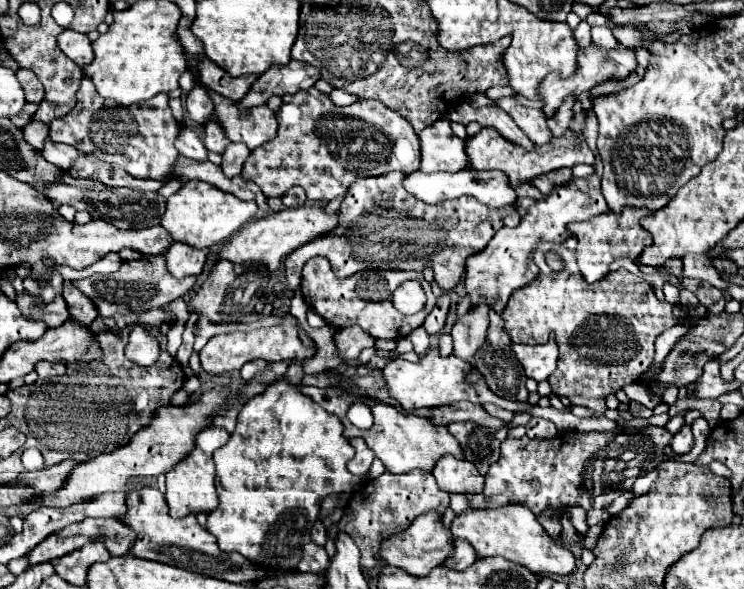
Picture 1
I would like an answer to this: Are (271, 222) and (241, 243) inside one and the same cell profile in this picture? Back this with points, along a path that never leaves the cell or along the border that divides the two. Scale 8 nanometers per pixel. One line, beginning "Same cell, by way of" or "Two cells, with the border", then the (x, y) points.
Same cell, by way of (241, 240)

